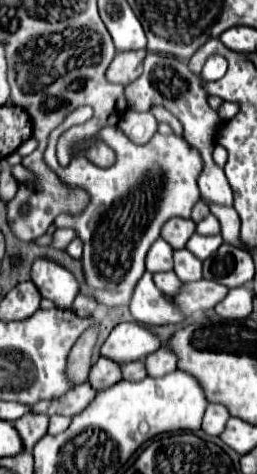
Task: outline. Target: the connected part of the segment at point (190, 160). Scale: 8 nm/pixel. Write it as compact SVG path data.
M115 125L115 127L103 127L95 135L95 139L103 141L105 145L109 145L115 151L117 159L111 167L105 167L105 169L97 167L83 153L75 153L71 157L71 163L67 167L61 167L55 157L57 137L51 135L51 139L49 139L49 145L45 149L47 165L51 169L55 169L55 173L65 183L83 187L91 195L89 209L85 209L81 215L75 215L75 217L73 215L59 215L53 221L53 225L57 229L59 227L73 229L77 233L77 237L83 241L85 251L81 257L81 267L83 267L83 275L85 275L87 295L105 307L123 307L123 305L129 305L133 289L135 289L137 281L141 279L141 275L145 273L145 255L147 255L149 247L157 241L163 223L169 217L185 217L187 219L191 215L193 205L201 199L199 187L197 187L197 177L203 169L203 159L195 147L191 147L183 137L177 137L177 135L155 133L155 137L147 145L135 145Z

